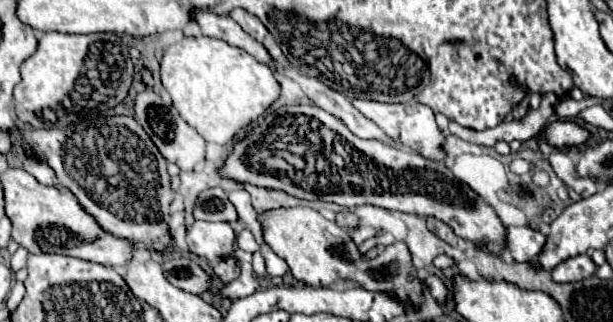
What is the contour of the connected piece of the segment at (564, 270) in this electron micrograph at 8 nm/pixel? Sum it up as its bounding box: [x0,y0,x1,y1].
[550,255,596,283]

